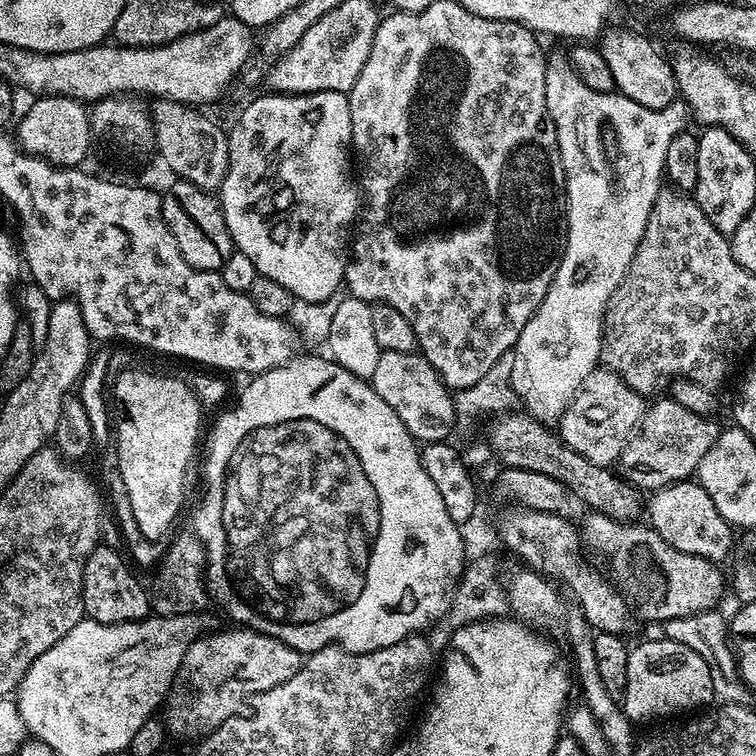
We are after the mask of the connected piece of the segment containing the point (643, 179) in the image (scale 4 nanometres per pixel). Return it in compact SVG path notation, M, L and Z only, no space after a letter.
M567 55L547 57L548 69L546 70L546 106L550 118L556 127L556 137L560 147L560 157L564 167L564 193L566 194L566 206L568 215L566 217L566 239L564 241L564 253L560 259L558 270L554 274L554 282L550 282L550 290L546 290L546 298L538 306L538 310L526 322L522 334L518 338L516 347L512 349L514 368L511 371L510 382L519 403L523 405L526 412L533 416L538 422L547 426L559 425L561 418L566 414L570 402L575 398L576 391L582 386L586 374L590 374L601 363L600 351L604 341L604 316L608 313L608 305L612 303L612 296L618 290L620 283L626 278L630 270L630 262L634 262L634 254L644 237L646 222L650 218L650 210L654 206L656 196L662 191L662 181L665 179L664 163L666 162L666 150L670 142L674 142L677 134L689 127L690 109L683 99L677 98L670 102L662 110L650 110L638 102L634 102L628 96L622 96L615 91L608 93L596 93L594 90L581 82L578 74L572 68L572 63Z

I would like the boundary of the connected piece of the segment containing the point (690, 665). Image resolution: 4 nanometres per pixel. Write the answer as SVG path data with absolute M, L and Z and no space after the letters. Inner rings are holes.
M667 638L644 640L640 648L633 647L628 653L626 666L626 690L622 697L622 707L633 725L640 726L647 720L664 720L691 708L700 708L714 697L710 666L702 654L692 652L690 646ZM673 652L672 661L660 668L664 656Z

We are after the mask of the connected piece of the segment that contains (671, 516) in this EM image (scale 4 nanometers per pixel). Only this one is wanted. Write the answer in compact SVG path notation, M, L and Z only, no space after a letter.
M697 481L668 484L657 489L651 496L649 504L648 501L646 504L649 525L668 545L683 553L694 554L695 557L704 557L712 563L724 562L731 554L734 529L718 513L705 488Z

